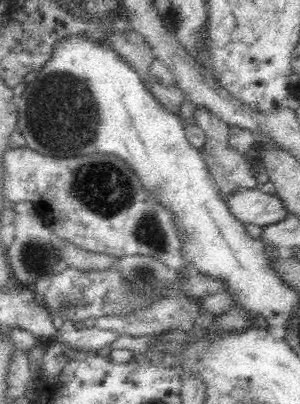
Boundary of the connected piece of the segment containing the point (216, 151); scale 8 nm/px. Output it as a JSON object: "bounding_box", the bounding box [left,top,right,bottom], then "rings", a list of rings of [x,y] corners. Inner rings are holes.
{"bounding_box":[193,108,258,197],"rings":[[[196,108],[193,115],[194,123],[205,131],[207,138],[206,143],[203,145],[201,156],[220,194],[227,197],[236,193],[236,191],[256,189],[258,186],[257,179],[252,173],[251,165],[245,159],[245,154],[240,154],[240,152],[233,150],[227,144],[227,123],[224,123],[216,114],[206,108]]]}

